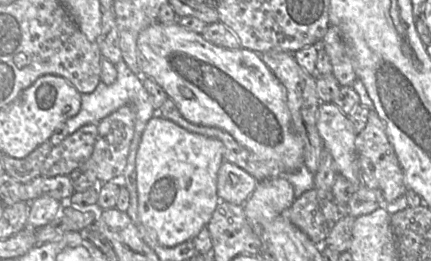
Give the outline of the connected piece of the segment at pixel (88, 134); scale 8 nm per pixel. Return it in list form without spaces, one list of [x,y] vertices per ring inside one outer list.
[[[98,124],[79,128],[56,146],[53,146],[41,168],[40,176],[70,175],[91,156],[97,137]]]

